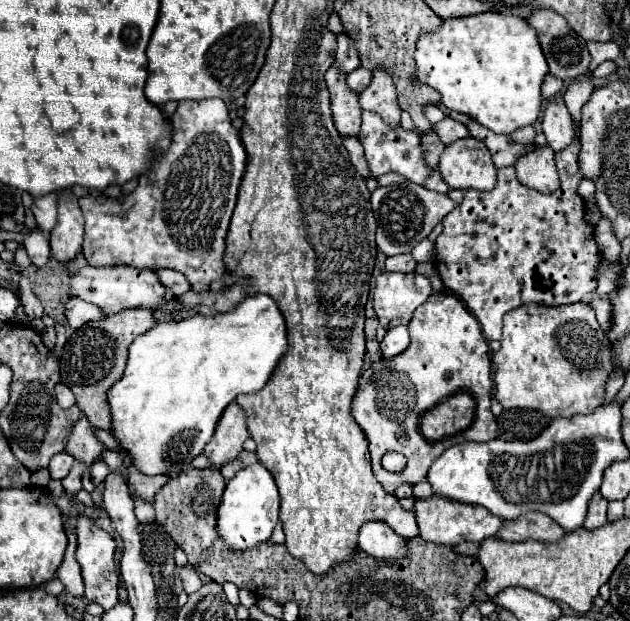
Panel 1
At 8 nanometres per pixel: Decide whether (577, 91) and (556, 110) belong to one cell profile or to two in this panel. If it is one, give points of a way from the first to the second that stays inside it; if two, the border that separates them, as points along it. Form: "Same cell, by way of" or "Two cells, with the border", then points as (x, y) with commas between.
Two cells, with the border (561, 95), (565, 100), (566, 106), (568, 107), (568, 110), (570, 111), (572, 118), (574, 119), (574, 124), (578, 127)

